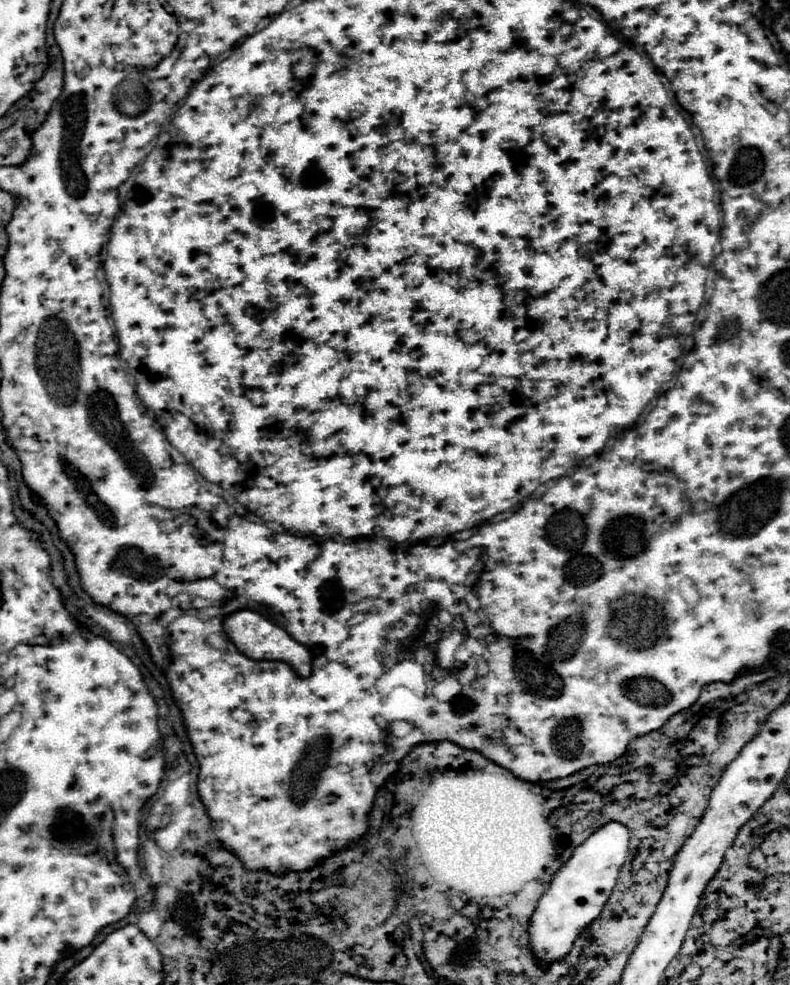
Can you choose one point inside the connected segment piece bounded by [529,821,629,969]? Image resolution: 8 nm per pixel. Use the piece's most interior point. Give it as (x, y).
(576, 895)

